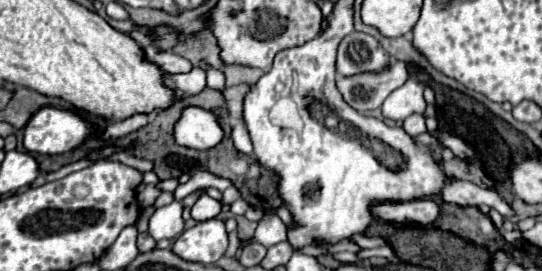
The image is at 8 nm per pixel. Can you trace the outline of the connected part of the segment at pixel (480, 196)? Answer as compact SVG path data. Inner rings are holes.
M446 182L442 190L442 200L448 204L458 204L458 206L480 206L486 204L490 208L496 208L504 218L512 218L512 206L506 204L496 190L486 190L480 188L472 182Z

